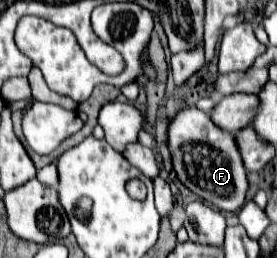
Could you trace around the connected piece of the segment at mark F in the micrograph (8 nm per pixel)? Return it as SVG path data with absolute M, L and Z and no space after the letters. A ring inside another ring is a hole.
M182 109L170 123L168 145L178 179L200 199L226 213L238 213L246 203L248 171L240 157L234 133L224 133L200 109Z

